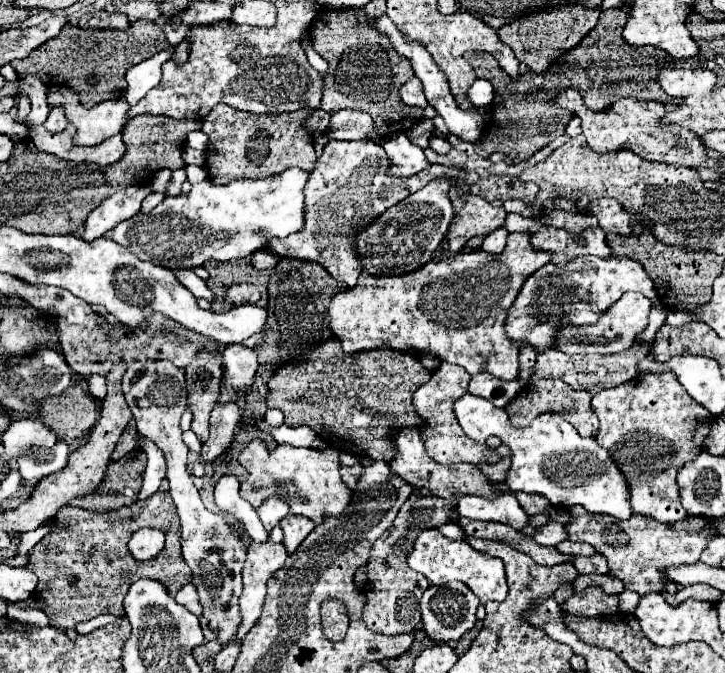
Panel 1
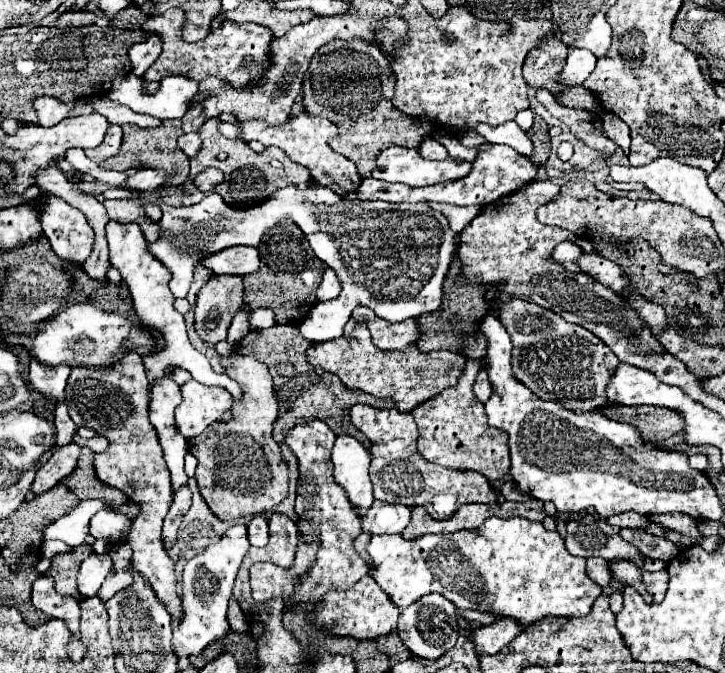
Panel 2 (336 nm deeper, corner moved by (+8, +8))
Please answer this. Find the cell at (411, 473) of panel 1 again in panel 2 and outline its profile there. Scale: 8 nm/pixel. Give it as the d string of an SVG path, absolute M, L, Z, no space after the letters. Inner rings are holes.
M355 405L351 409L353 425L371 441L371 483L375 499L399 505L421 505L433 519L449 519L465 503L493 504L497 492L477 471L453 471L433 465L417 453L417 425L411 413L397 409L373 409L369 405Z

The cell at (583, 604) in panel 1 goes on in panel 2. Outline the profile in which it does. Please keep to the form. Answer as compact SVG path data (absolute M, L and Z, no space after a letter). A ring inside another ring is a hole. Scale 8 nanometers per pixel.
M501 617L493 621L491 625L477 627L471 633L471 641L477 649L477 655L495 655L499 649L511 643L521 633L521 625L517 621L511 621L509 617Z

